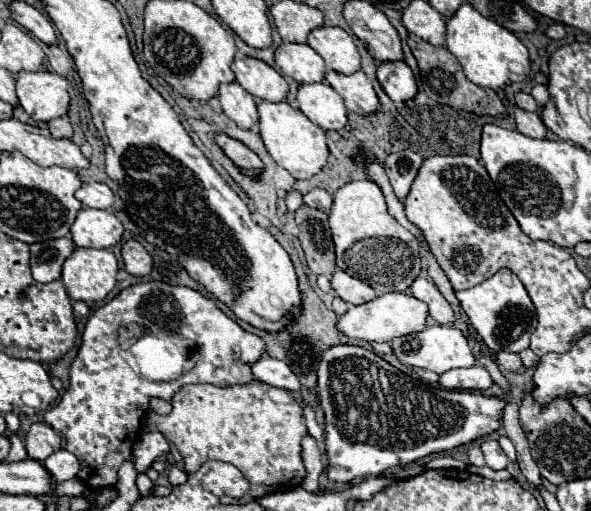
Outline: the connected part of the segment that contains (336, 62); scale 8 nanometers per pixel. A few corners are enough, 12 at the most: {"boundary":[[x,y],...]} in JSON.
{"boundary":[[317,27],[307,43],[329,69],[355,73],[359,51],[341,27]]}

